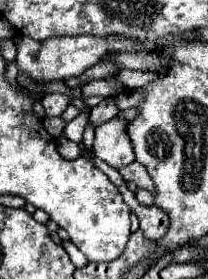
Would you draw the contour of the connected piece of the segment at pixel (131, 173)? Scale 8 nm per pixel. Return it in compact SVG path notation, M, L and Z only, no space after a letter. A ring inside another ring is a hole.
M133 162L129 166L125 166L123 170L119 170L123 174L123 178L127 182L135 182L139 188L145 188L149 192L155 192L155 186L153 186L153 180L149 178L149 172L145 170L145 166L141 166L139 162Z

